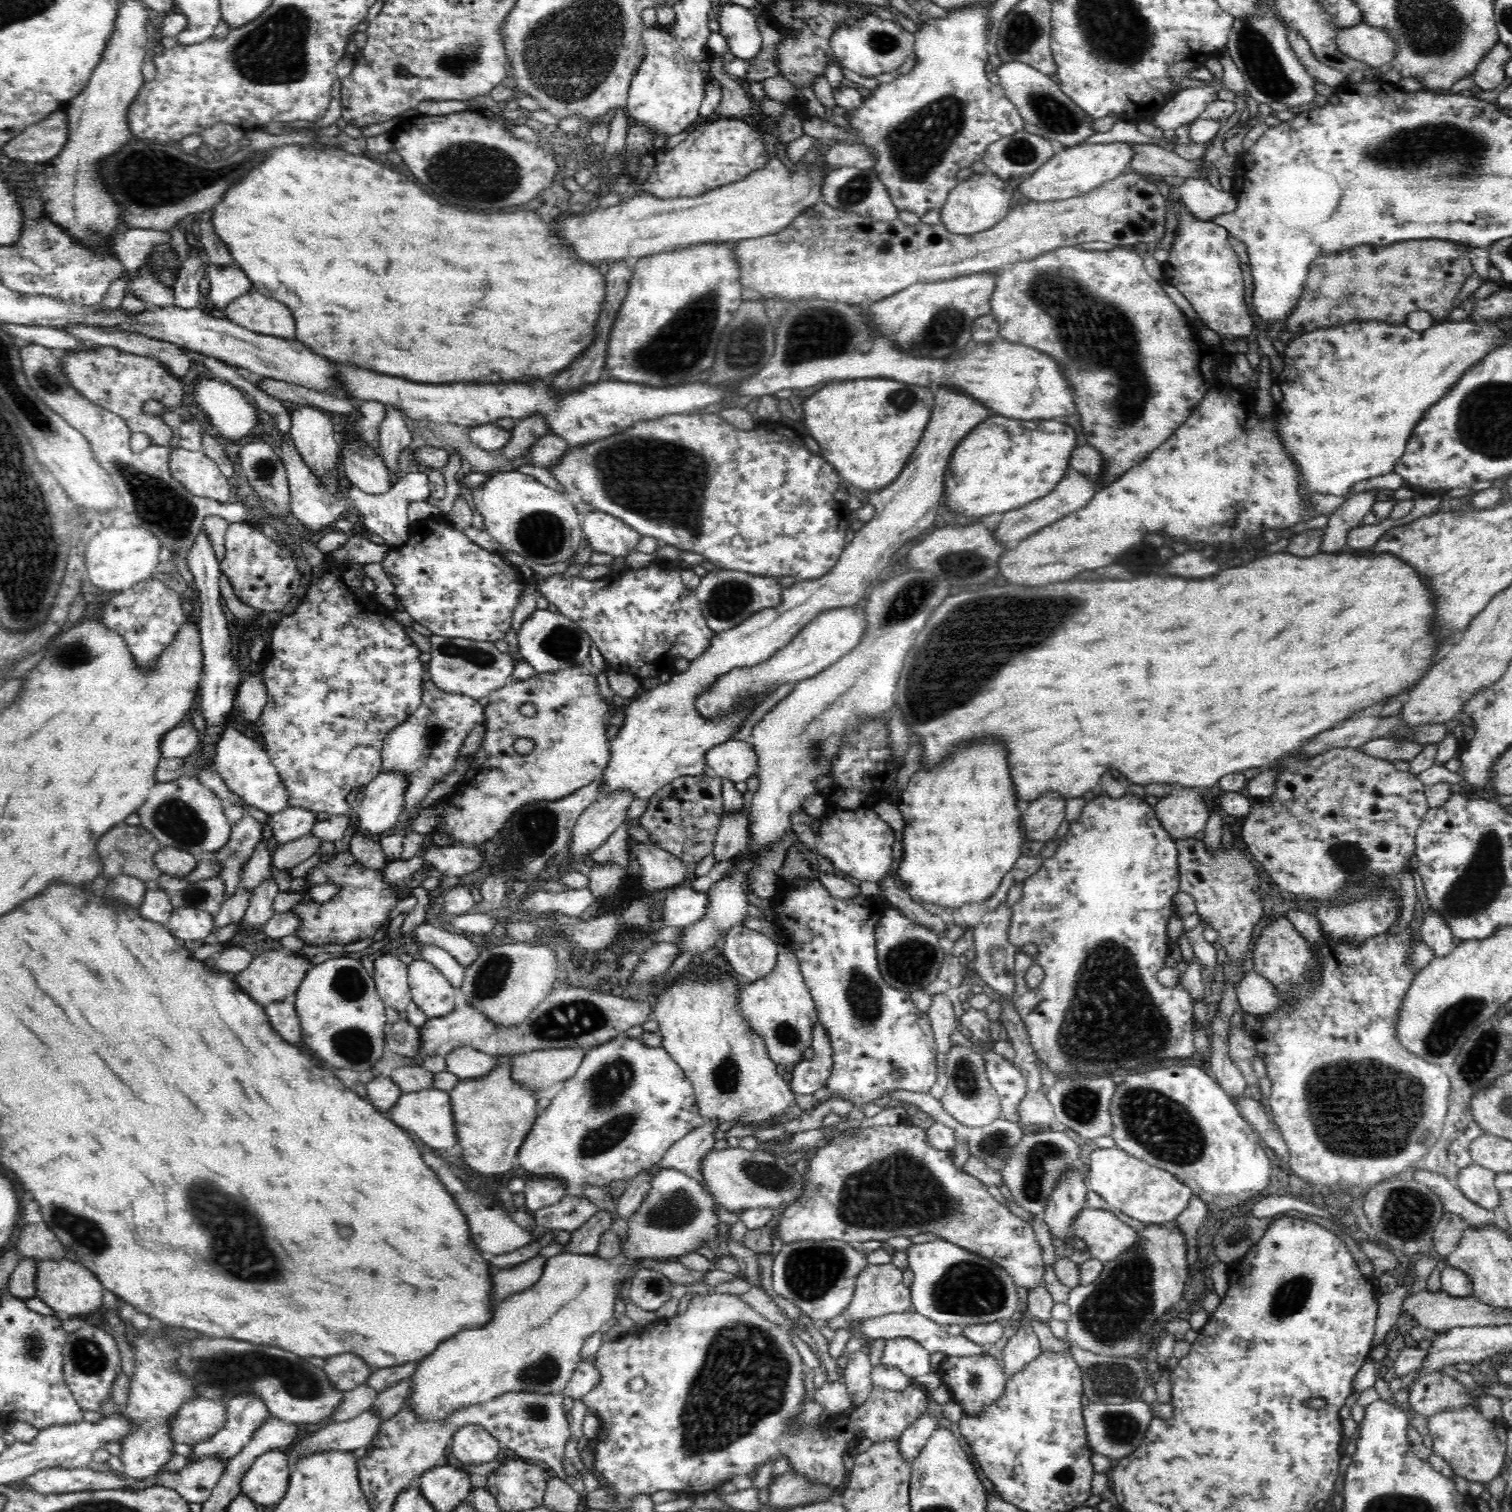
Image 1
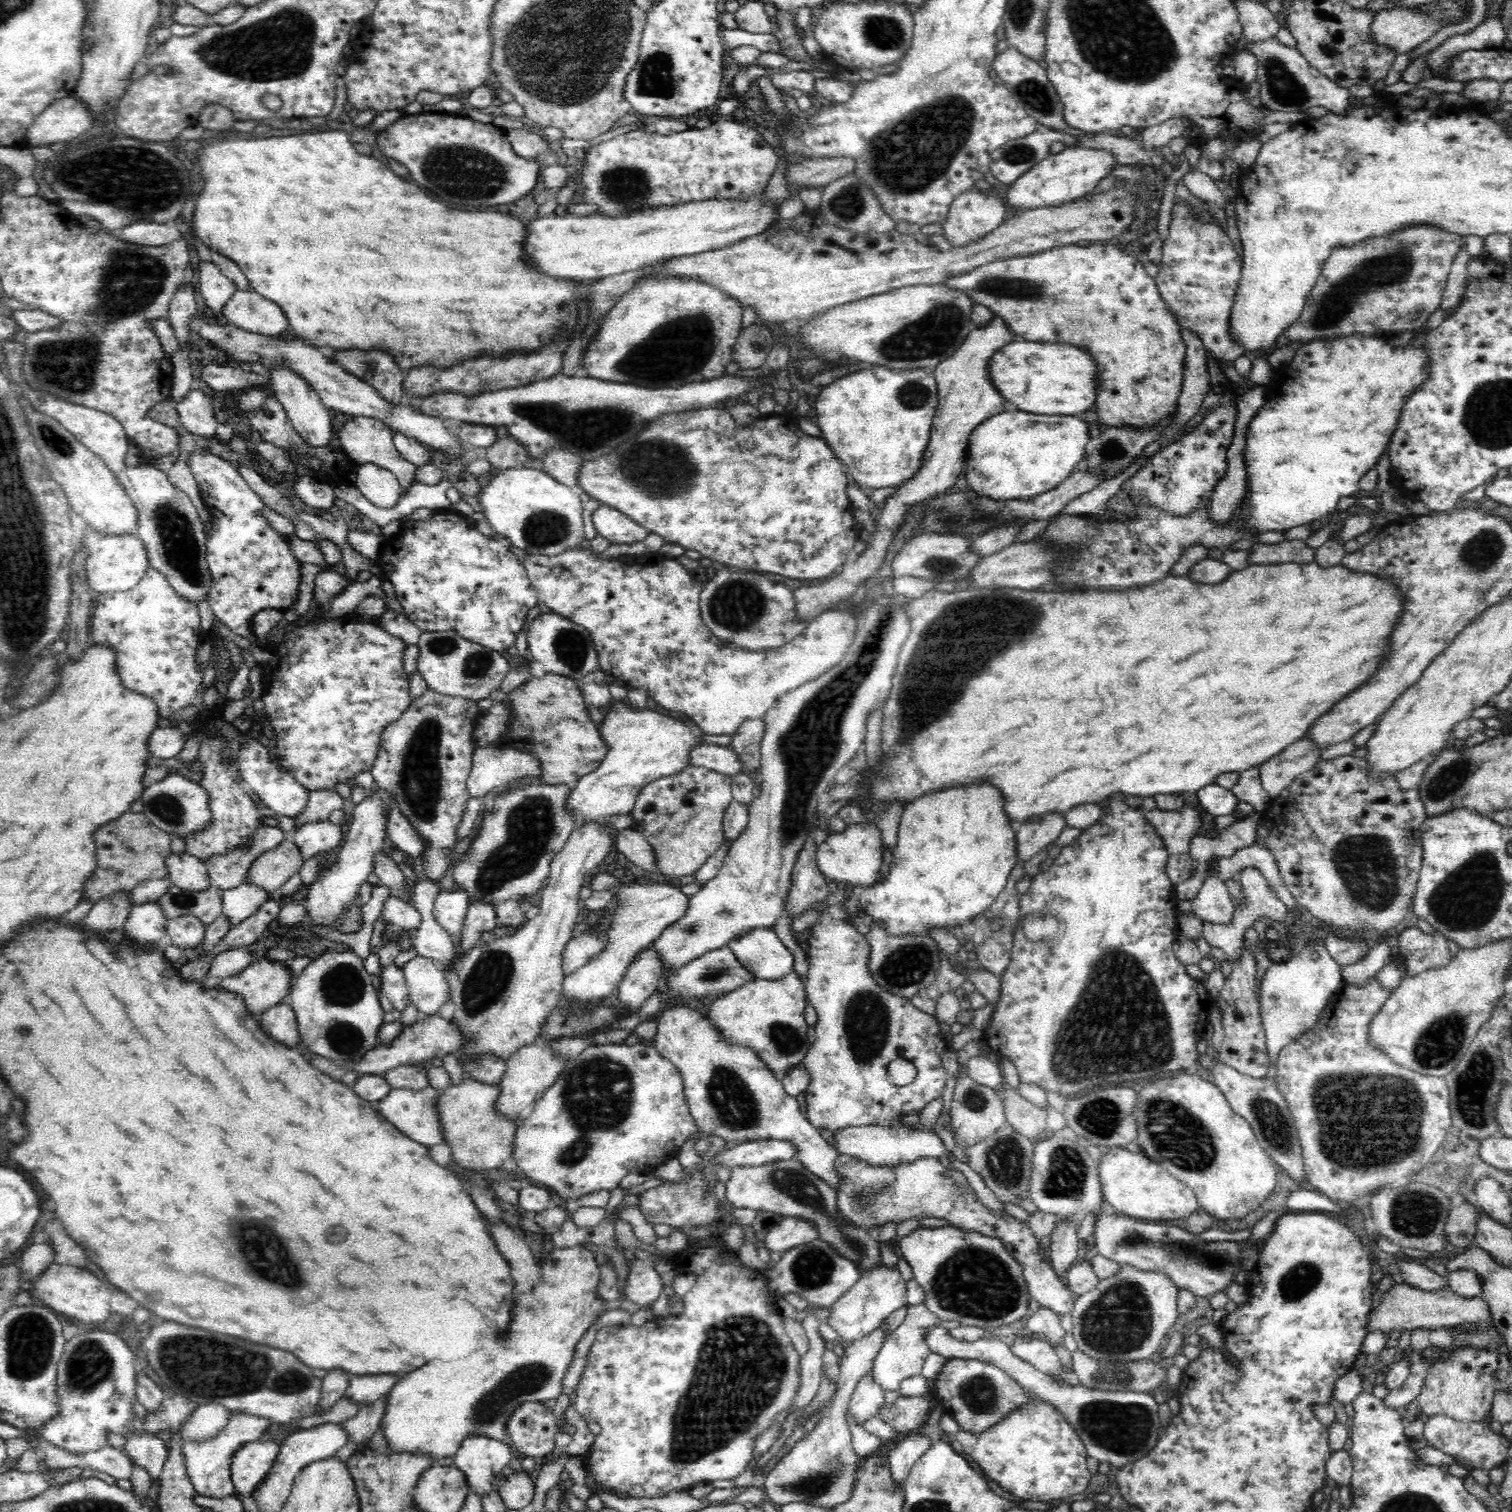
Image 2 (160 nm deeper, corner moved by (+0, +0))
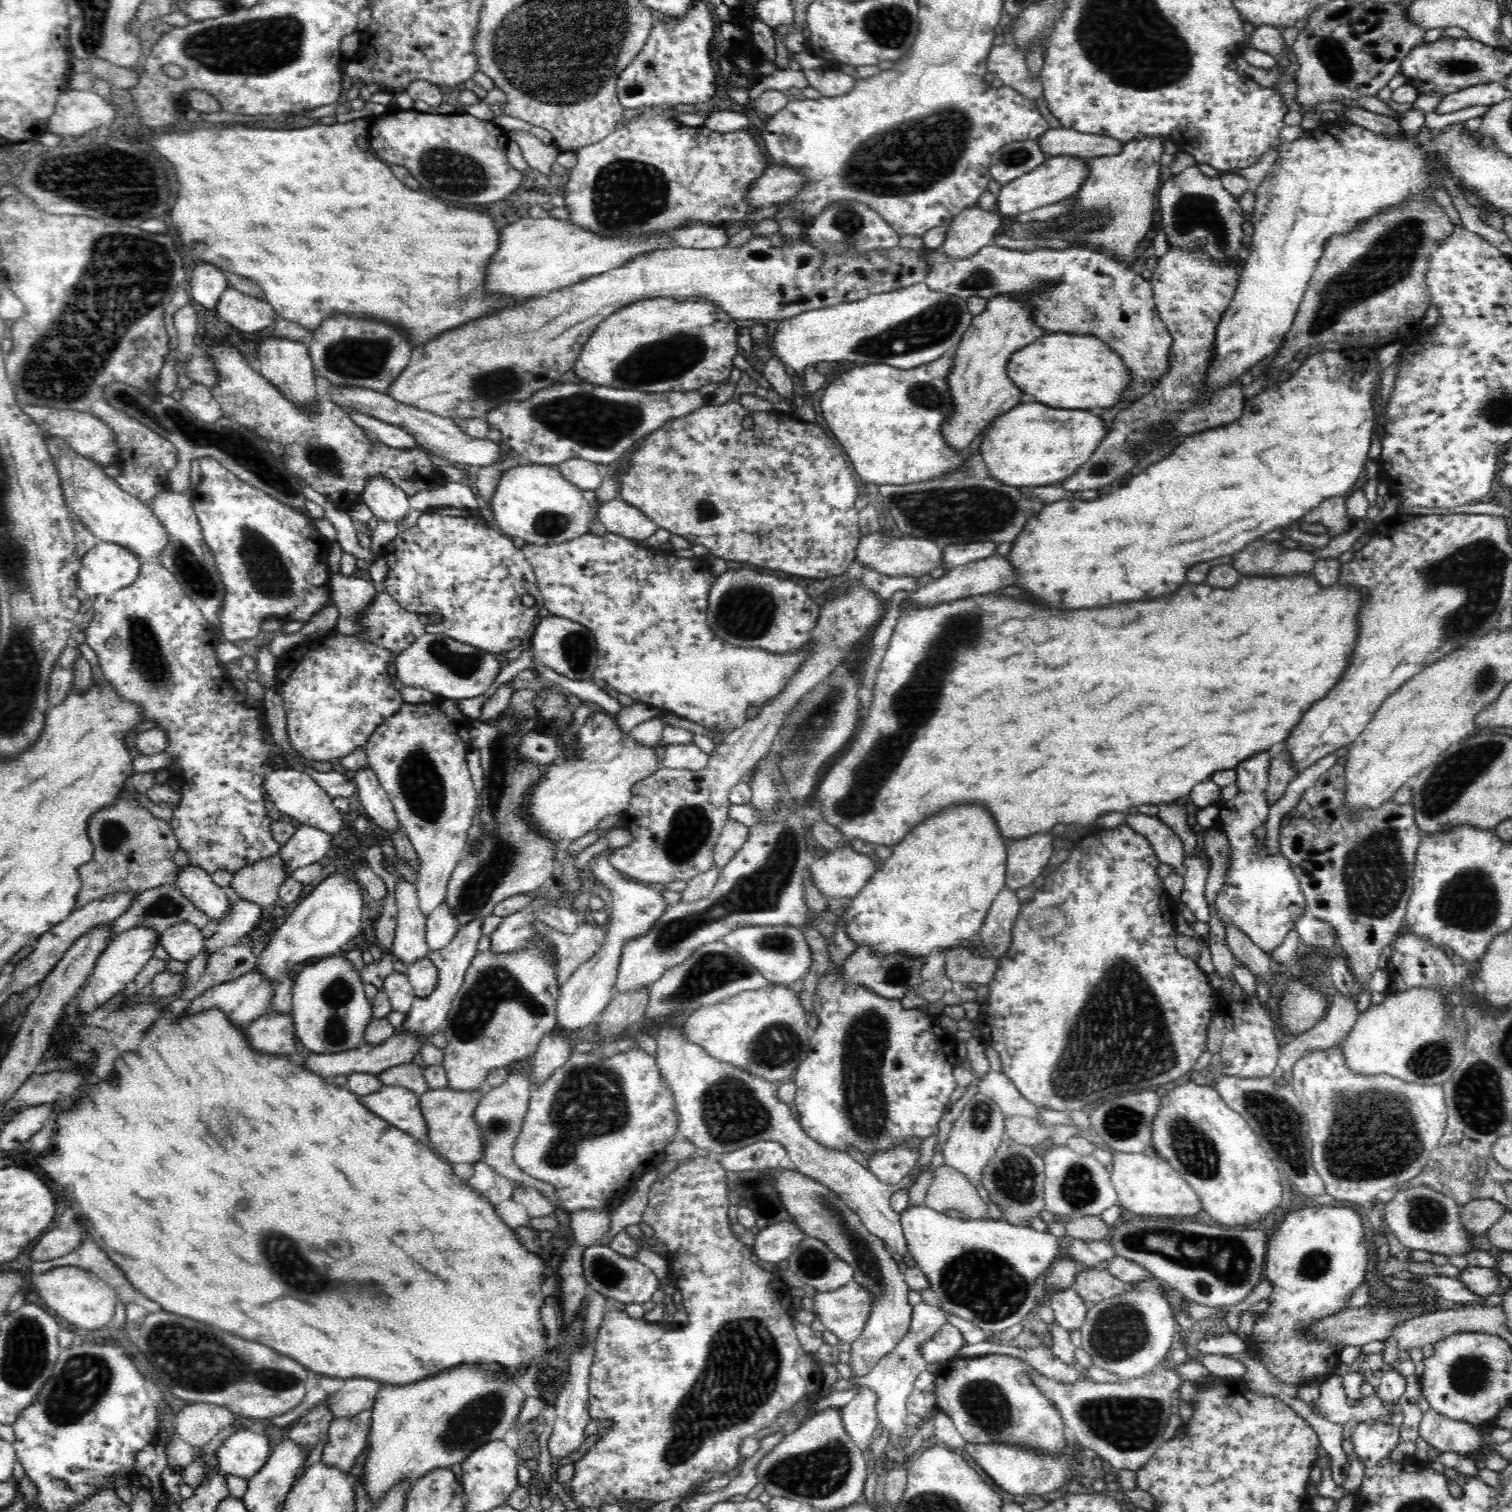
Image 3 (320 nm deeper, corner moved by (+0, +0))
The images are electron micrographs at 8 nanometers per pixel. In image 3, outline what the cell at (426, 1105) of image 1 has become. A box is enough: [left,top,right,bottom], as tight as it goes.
[359,1086,427,1142]

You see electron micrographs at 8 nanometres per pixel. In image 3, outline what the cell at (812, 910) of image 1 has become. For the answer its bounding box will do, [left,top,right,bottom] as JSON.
[792,928,958,1157]

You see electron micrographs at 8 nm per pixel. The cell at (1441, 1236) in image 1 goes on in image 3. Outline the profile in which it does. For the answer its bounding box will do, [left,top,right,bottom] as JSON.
[1460,1199,1507,1237]

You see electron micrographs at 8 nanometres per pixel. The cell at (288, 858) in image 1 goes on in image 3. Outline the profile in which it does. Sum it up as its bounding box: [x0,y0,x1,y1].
[228,852,287,909]

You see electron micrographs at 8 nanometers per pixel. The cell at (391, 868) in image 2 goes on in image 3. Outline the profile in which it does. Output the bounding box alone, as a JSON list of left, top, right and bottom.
[392,880,429,965]

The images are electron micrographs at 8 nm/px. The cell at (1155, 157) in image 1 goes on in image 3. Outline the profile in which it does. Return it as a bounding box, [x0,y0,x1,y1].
[1037,127,1124,159]

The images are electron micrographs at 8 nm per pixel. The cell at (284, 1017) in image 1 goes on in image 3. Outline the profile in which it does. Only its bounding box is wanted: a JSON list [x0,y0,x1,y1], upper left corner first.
[245,1012,296,1056]

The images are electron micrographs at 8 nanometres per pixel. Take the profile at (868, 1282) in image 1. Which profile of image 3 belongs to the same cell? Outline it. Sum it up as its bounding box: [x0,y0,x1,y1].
[807,1280,872,1344]

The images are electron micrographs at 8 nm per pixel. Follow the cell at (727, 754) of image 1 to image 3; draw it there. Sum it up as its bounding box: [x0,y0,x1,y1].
[662,743,709,770]

